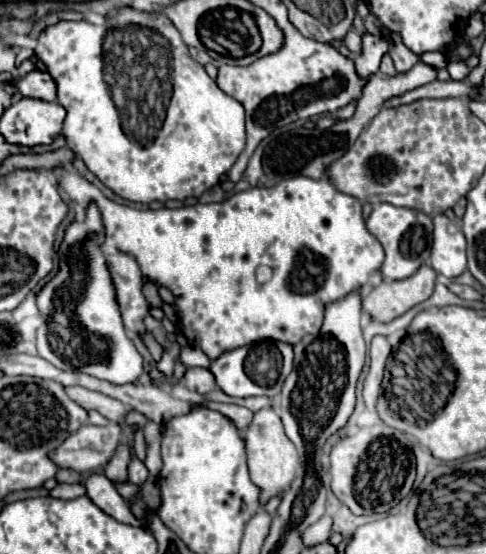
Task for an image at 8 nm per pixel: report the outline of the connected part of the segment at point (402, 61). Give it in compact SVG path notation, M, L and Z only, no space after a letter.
M388 37L388 45L390 45L388 55L392 57L392 61L396 65L396 71L400 71L400 73L408 71L420 60L419 55L406 49L406 45L402 45L402 37Z

